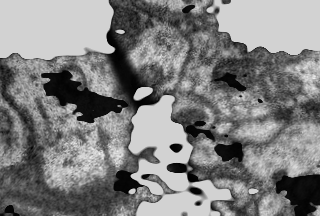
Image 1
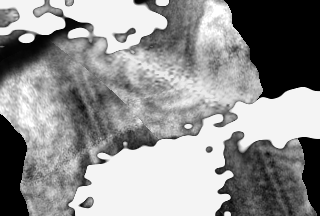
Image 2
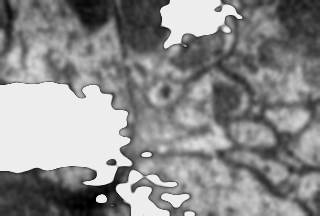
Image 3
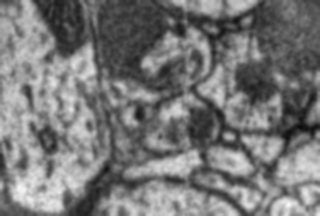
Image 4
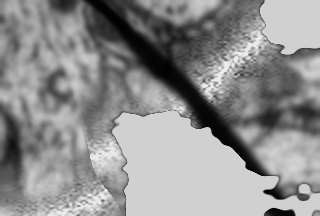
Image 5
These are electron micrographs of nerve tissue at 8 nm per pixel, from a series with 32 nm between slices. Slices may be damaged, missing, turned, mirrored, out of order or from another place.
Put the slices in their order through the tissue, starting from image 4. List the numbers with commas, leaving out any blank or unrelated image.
4, 3, 2, 1, 5

